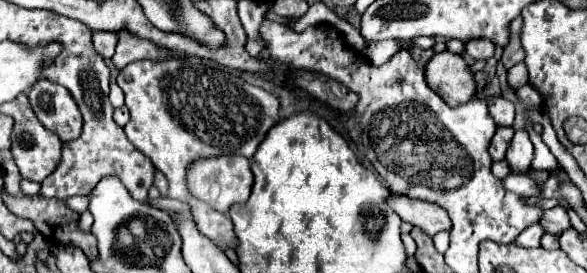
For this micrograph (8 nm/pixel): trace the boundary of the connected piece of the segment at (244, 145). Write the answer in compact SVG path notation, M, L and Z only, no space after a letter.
M198 57L186 61L136 61L118 75L118 85L126 95L130 121L124 131L128 141L142 151L168 179L168 197L186 201L192 207L198 229L220 247L236 247L232 221L214 211L204 201L194 199L186 189L186 165L200 157L244 155L252 157L270 127L280 121L278 97L250 85L236 71L220 69Z

